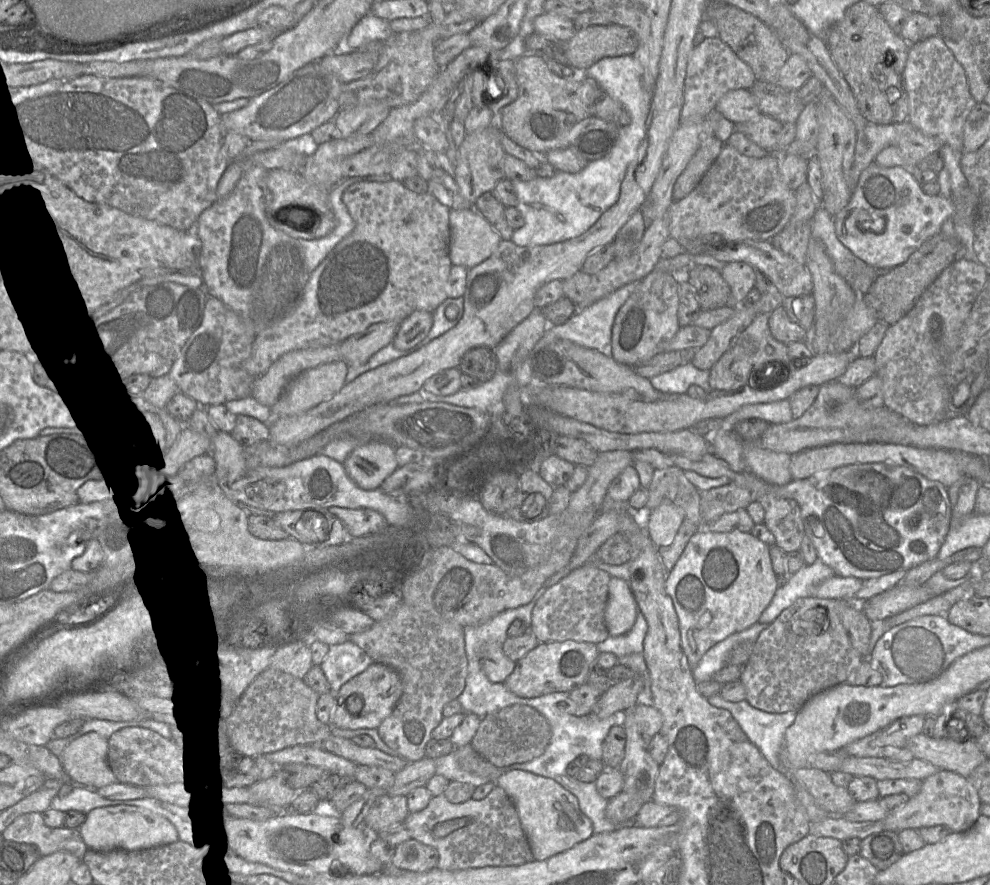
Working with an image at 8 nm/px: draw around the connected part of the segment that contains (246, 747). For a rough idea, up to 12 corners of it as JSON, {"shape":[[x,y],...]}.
{"shape":[[268,667],[235,702],[240,754],[261,755],[321,745],[331,726],[303,679]]}

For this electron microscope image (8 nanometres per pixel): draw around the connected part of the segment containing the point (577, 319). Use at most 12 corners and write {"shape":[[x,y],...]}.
{"shape":[[638,284],[580,309],[547,338],[609,353],[615,317]]}

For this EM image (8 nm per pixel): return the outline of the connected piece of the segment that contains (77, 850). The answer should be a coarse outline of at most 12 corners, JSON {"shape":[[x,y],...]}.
{"shape":[[38,812],[19,816],[4,840],[35,846],[40,857],[66,850],[82,861],[78,829],[50,828]]}

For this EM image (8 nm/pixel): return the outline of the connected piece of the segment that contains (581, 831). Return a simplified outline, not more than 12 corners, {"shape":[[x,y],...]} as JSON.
{"shape":[[514,769],[495,784],[512,799],[534,860],[594,833],[576,796]]}

